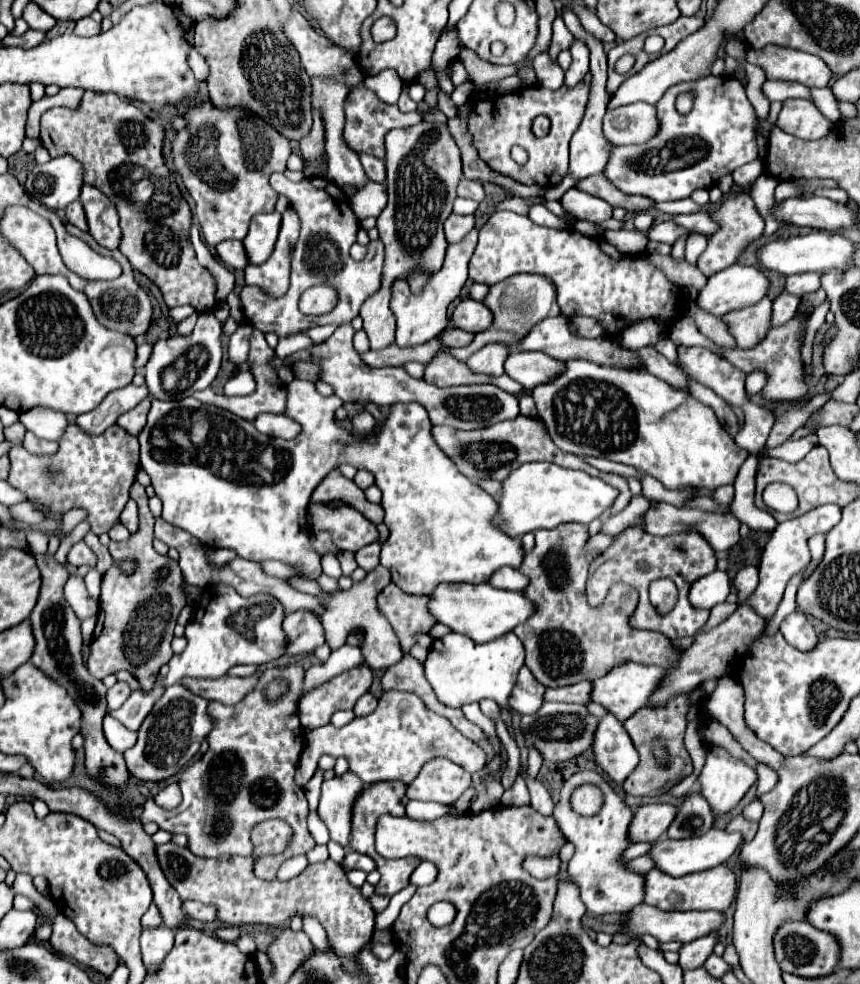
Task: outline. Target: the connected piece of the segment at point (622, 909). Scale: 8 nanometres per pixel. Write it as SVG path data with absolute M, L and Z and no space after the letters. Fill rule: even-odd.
M582 771L572 775L560 793L560 803L554 807L554 819L560 829L560 833L574 843L576 851L574 857L568 863L568 875L578 883L582 903L586 905L586 911L594 917L606 915L606 913L626 913L634 905L642 903L642 889L644 889L644 877L634 875L626 871L626 865L620 863L620 853L630 845L628 843L628 823L632 819L632 809L622 803L622 799L612 791L612 787L596 773L596 771ZM592 783L604 793L604 805L602 809L592 815L584 817L572 811L570 795L578 785Z

